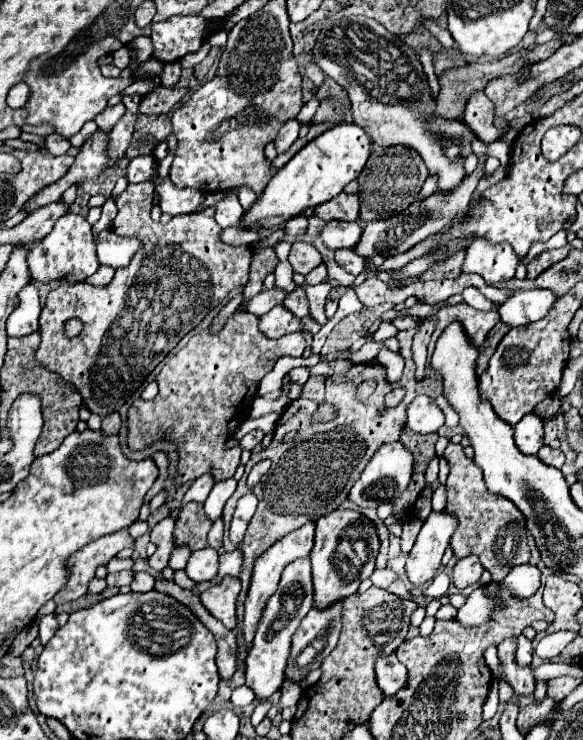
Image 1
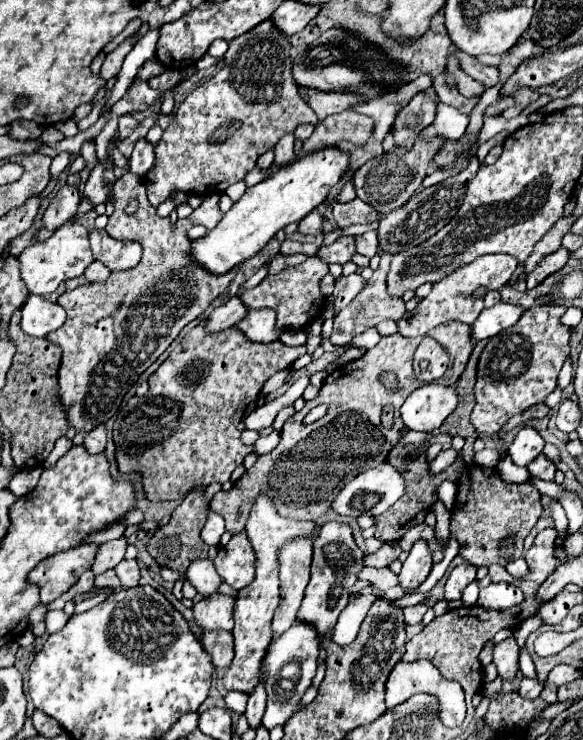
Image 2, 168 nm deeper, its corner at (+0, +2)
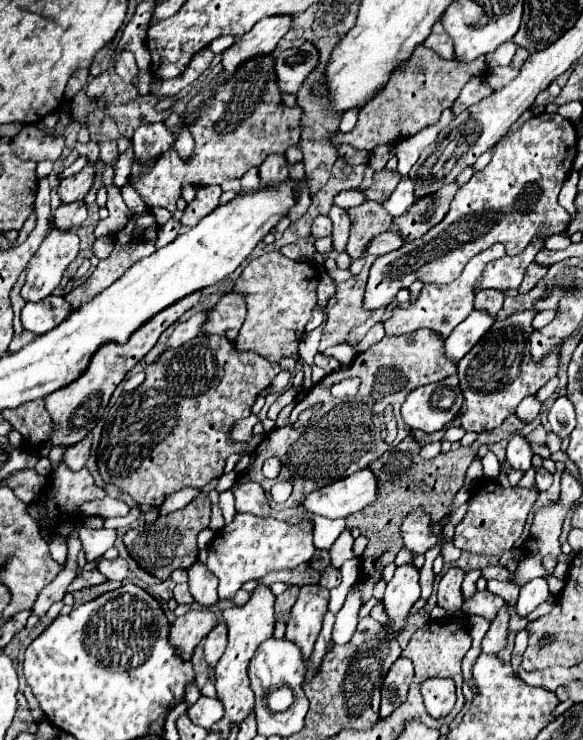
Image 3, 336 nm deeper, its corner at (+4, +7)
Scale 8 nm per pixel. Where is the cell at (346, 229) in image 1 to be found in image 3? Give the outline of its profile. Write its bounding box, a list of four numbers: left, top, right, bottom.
[366,232,404,256]

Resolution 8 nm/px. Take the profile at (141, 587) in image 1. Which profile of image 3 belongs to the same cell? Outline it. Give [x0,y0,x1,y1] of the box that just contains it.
[96,558,128,580]

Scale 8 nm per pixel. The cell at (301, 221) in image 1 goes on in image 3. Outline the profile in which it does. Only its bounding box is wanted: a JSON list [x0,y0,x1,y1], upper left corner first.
[312,216,332,238]

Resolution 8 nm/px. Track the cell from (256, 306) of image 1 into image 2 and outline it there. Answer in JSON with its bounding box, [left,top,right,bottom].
[206,297,250,331]

